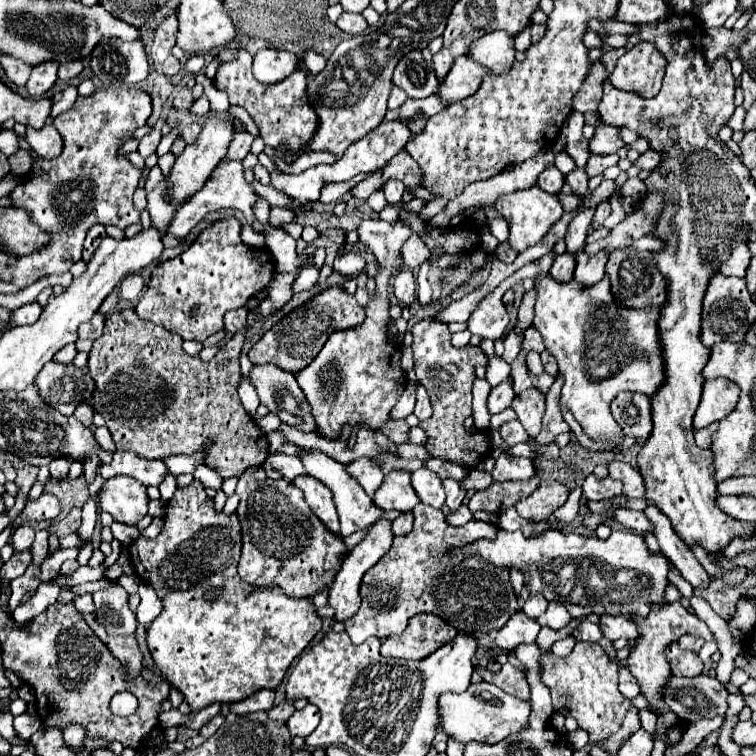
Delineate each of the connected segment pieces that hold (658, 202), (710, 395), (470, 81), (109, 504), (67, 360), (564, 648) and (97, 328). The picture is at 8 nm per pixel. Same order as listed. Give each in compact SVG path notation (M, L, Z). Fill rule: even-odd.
M647 194L637 212L629 214L603 240L587 244L585 252L587 254L597 254L599 250L613 252L613 250L619 250L619 248L623 250L625 246L631 246L633 240L647 236L655 228L655 222L659 218L661 208L663 208L663 198L659 194Z
M725 378L705 380L701 402L693 418L693 428L701 430L711 422L719 422L735 408L737 400L739 400L739 388L731 380Z
M459 56L453 62L453 66L451 66L449 74L445 76L445 80L439 82L439 88L437 88L435 96L441 98L443 102L463 100L479 88L483 74L485 74L485 70L481 66L477 66L467 56Z
M113 476L105 480L99 492L99 504L103 512L109 512L115 522L137 524L147 514L147 492L135 478Z
M69 344L69 346L65 346L63 350L59 350L59 352L55 354L55 362L63 362L63 364L71 364L75 356L77 356L77 348L75 348L75 344Z
M569 636L569 638L565 638L565 640L553 644L553 654L565 658L565 656L573 650L573 646L575 646L575 640L573 640L573 636Z
M101 312L93 314L93 318L89 322L83 322L79 326L79 338L99 338L103 334L103 322L105 322L105 316Z

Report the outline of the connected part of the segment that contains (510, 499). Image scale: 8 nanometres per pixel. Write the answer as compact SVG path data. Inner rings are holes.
M535 452L536 458L534 460L537 472L535 478L531 478L529 482L493 482L489 488L479 490L473 494L473 498L469 500L469 510L477 512L477 510L485 510L491 514L501 514L509 508L515 506L515 502L521 502L523 498L531 496L533 490L539 486L541 471L539 460L541 458L539 452Z

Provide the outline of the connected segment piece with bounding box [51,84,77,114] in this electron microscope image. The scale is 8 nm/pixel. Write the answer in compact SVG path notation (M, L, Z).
M67 86L57 98L55 98L55 104L53 104L53 110L51 114L57 114L57 112L67 112L77 100L77 86Z

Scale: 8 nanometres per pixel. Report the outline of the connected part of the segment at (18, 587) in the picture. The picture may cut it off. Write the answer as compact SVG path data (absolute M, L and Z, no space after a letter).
M33 564L25 570L23 576L19 576L19 578L15 578L15 580L11 582L11 600L8 601L8 609L11 614L13 610L19 606L19 602L23 600L23 596L25 596L27 592L37 590L39 582L41 582L41 580L39 580L39 566L33 566Z

